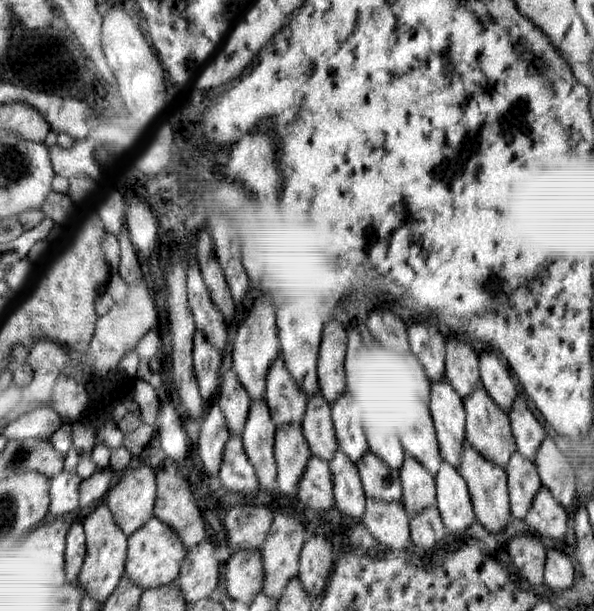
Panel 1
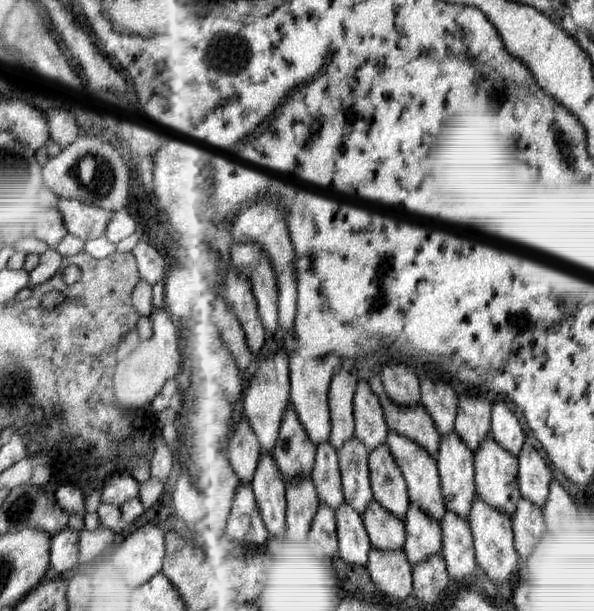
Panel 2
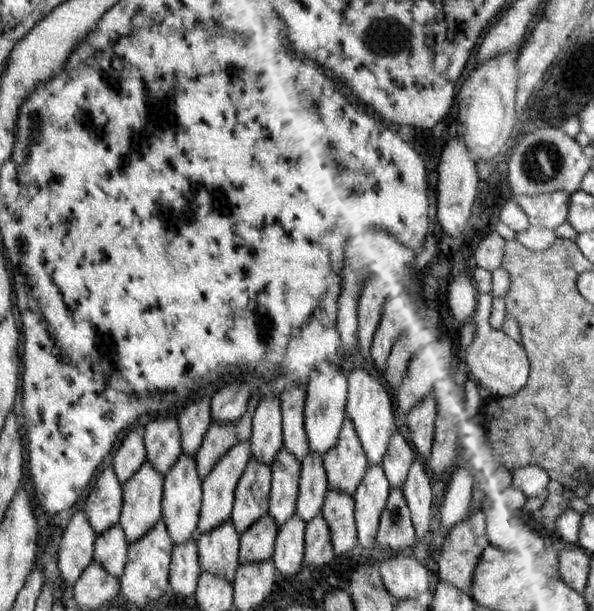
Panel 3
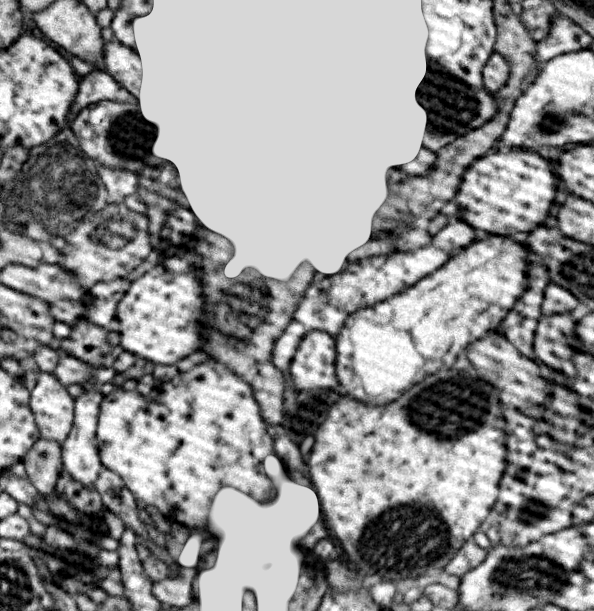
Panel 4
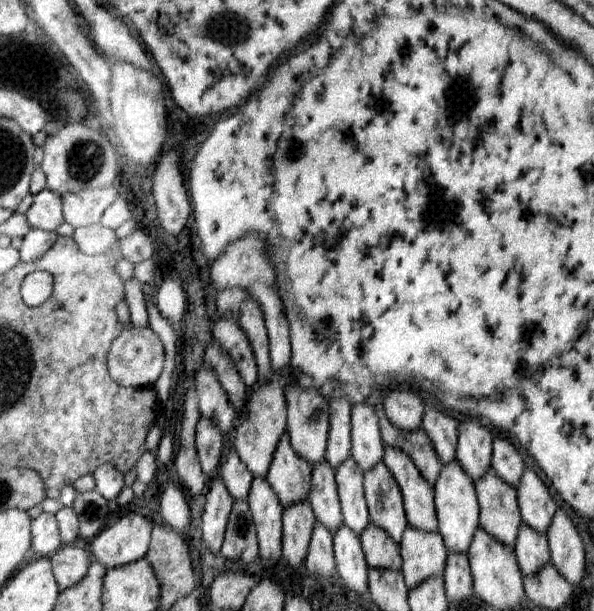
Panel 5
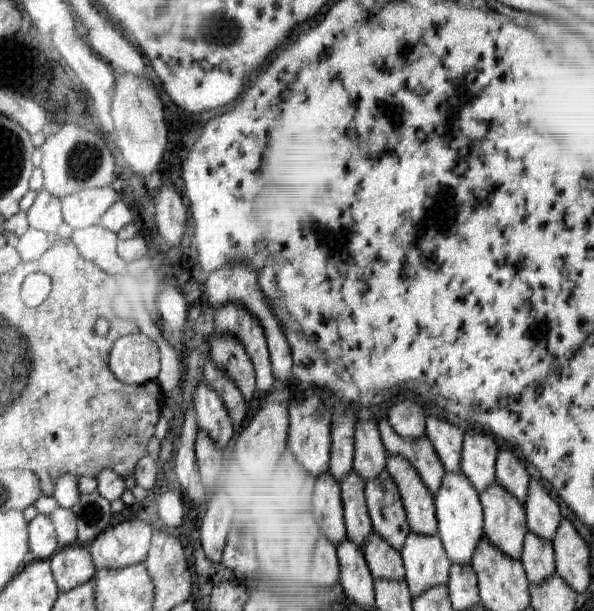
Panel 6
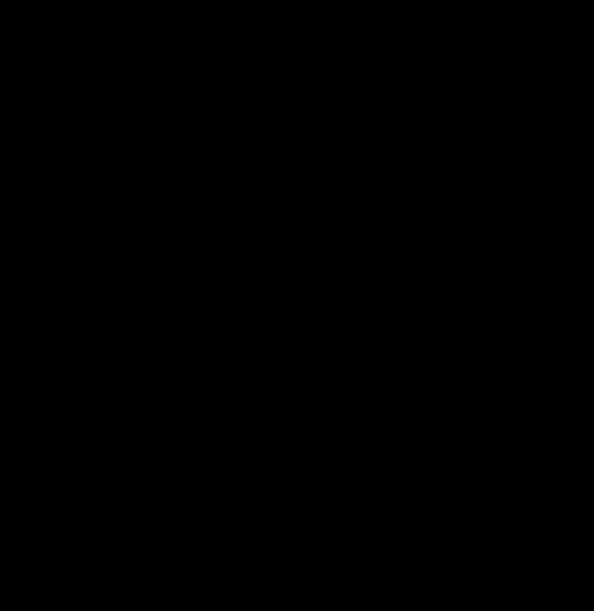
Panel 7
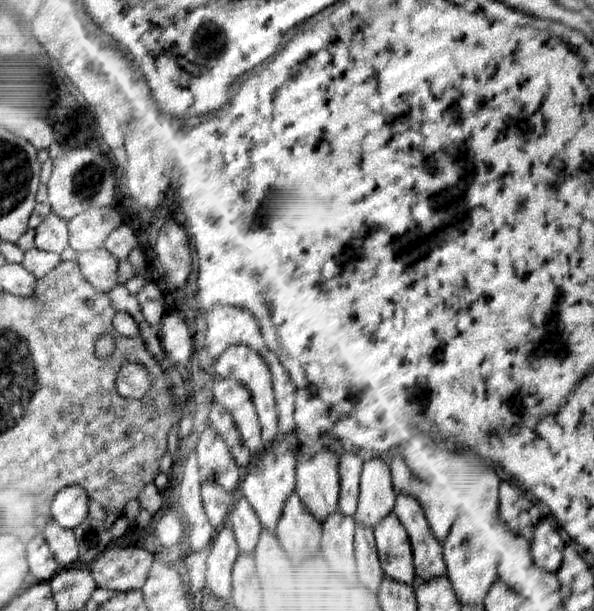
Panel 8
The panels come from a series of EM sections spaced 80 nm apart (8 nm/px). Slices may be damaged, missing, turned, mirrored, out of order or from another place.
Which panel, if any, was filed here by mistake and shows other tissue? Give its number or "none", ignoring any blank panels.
4

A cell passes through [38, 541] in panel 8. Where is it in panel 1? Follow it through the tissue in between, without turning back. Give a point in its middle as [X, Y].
[65, 487]

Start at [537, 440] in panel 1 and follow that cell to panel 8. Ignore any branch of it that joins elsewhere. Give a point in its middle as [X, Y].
[547, 548]

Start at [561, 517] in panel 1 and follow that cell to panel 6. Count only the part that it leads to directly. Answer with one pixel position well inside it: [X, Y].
[554, 599]

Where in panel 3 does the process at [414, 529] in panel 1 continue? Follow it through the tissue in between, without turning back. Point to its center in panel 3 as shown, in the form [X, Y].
[214, 594]

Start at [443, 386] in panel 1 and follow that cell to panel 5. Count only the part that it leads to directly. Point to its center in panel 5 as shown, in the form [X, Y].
[457, 505]

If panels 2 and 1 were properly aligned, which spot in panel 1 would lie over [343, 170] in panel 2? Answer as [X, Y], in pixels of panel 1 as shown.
[335, 96]

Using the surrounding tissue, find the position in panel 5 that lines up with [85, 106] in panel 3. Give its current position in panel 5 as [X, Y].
[533, 98]

